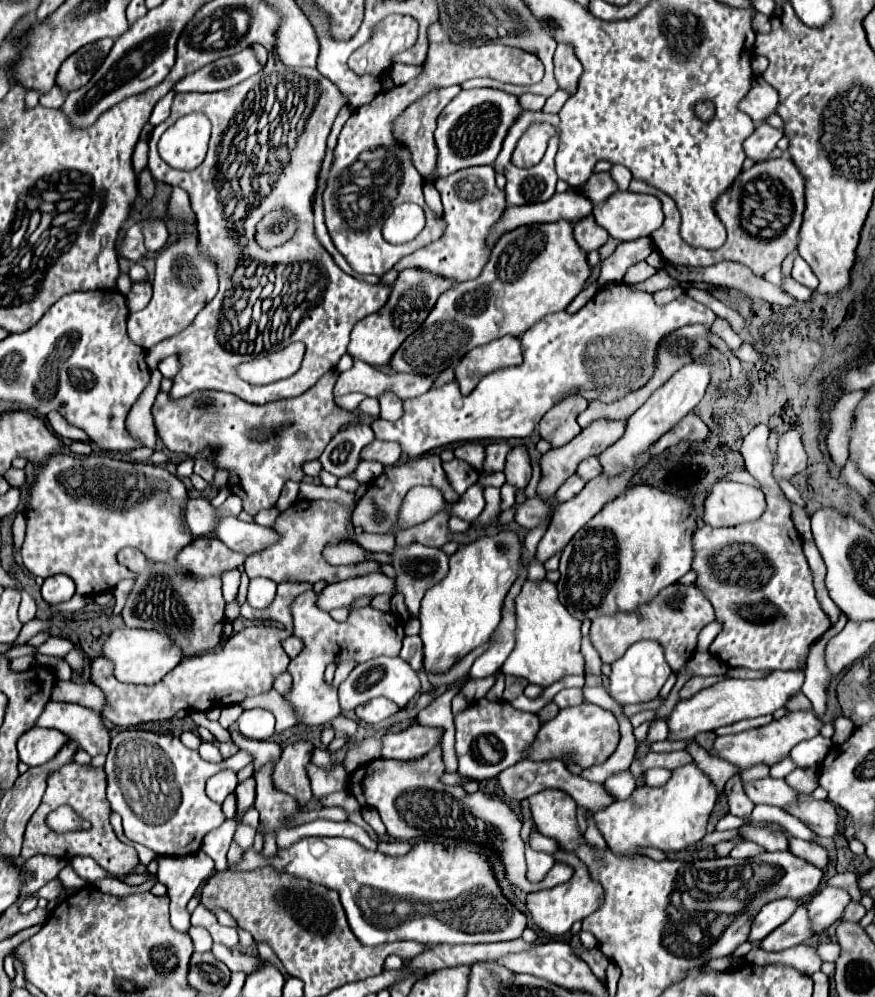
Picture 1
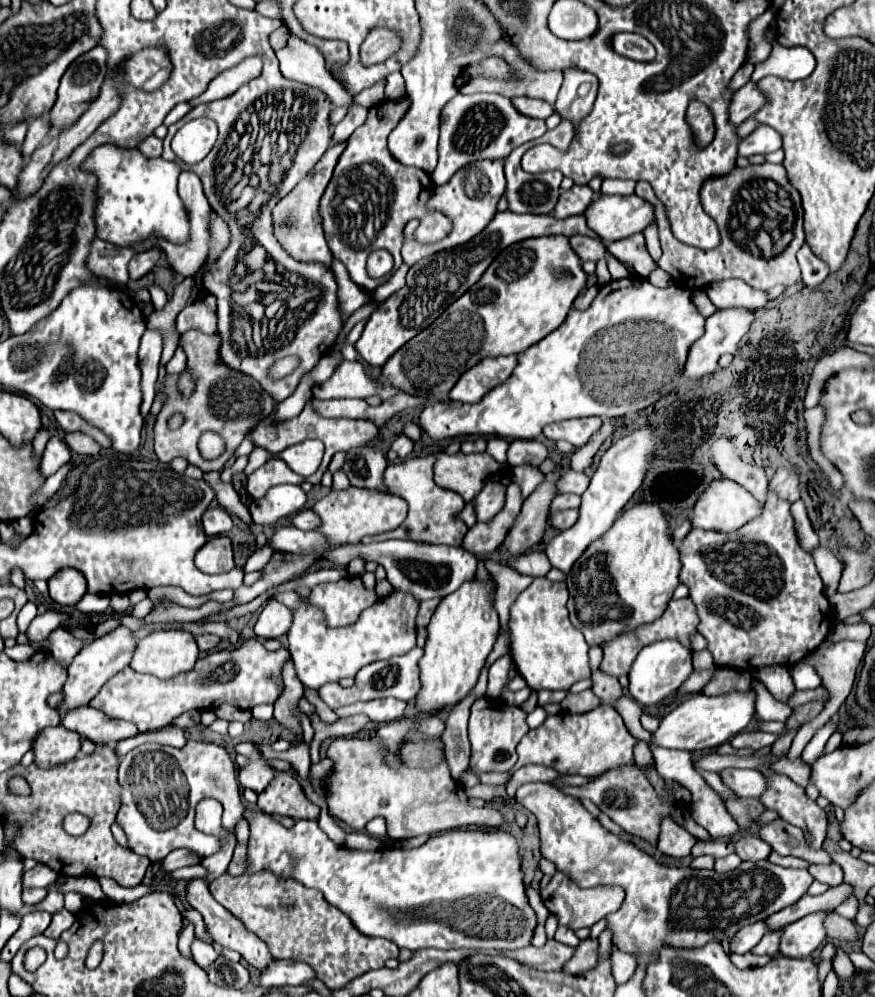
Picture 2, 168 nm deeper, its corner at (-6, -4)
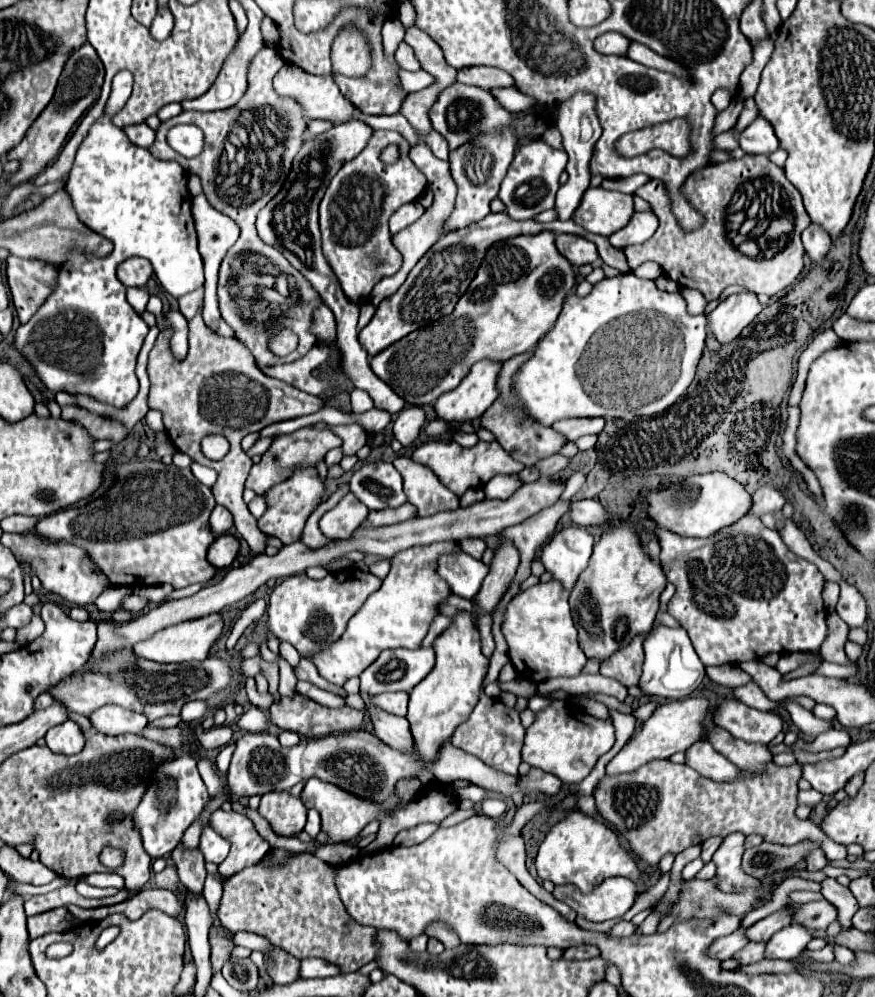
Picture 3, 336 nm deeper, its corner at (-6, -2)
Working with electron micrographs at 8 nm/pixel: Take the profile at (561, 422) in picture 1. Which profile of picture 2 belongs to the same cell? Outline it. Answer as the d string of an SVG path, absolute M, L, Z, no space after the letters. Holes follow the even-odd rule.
M582 417L582 419L566 419L566 421L556 421L546 425L544 435L552 441L564 439L568 443L572 443L574 447L582 447L590 435L598 429L598 425L602 425L600 417Z

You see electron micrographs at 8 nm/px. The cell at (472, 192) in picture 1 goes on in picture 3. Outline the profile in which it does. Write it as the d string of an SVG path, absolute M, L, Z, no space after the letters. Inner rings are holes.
M504 127L496 133L482 133L474 139L474 143L464 143L462 147L454 149L454 153L450 153L450 171L458 185L458 197L456 209L444 225L444 233L468 227L470 223L484 219L490 213L490 201L498 195L500 183L506 177L506 171L514 159L516 141L516 133L510 127Z

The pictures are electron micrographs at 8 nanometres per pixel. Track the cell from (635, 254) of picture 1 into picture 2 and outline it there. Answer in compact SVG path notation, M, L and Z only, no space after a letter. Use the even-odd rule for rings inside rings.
M642 233L610 243L608 253L612 253L620 263L636 269L636 273L642 277L648 277L648 273L654 269L654 261L646 249L646 241Z

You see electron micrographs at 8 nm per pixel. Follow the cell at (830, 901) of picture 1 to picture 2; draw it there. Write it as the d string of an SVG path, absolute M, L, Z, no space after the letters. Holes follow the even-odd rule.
M832 911L810 913L784 927L780 953L788 957L810 957L826 939L826 917Z

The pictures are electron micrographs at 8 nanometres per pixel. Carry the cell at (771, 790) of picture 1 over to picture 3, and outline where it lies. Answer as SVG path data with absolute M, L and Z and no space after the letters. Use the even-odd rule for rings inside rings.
M704 739L686 749L684 763L712 781L734 781L738 777L738 767L714 751L714 747Z

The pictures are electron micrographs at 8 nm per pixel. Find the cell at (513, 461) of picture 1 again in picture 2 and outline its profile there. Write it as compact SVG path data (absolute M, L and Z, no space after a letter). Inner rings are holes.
M512 441L508 449L508 463L510 467L518 467L522 463L538 467L546 459L546 455L546 447L538 441Z

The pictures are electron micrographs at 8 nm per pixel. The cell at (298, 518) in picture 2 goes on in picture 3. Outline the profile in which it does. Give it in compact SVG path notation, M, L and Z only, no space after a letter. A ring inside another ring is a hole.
M348 491L334 509L324 513L320 519L320 529L330 539L348 539L352 531L364 523L368 511L370 509L360 503L352 491Z

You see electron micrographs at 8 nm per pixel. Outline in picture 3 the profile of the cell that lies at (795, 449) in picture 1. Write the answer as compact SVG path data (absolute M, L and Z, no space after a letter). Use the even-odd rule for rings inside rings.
M766 485L766 487L760 487L760 489L752 495L752 507L750 507L748 515L762 517L762 515L766 515L766 513L772 513L772 511L782 509L784 503L786 503L784 495L778 493L774 487Z

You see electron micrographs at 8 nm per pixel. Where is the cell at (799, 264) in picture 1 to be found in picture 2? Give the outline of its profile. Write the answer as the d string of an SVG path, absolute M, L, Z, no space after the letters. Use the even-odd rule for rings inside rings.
M804 245L798 251L798 265L802 269L802 283L806 287L818 287L826 277L826 265L822 265L822 261L818 261L818 257L814 257L814 253L810 253L810 247Z

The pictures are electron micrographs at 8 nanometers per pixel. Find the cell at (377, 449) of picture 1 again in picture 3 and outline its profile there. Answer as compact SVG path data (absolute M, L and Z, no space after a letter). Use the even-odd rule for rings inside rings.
M404 407L394 421L394 437L408 447L426 425L426 413L422 407Z

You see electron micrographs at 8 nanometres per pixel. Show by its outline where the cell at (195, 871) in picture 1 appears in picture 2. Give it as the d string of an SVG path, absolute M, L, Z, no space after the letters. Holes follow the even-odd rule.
M198 939L192 941L192 947L190 947L190 949L192 949L194 961L196 961L202 969L208 969L210 961L214 961L214 959L218 957L218 953L214 951L212 945L208 945L208 943L204 943L204 941L198 941Z

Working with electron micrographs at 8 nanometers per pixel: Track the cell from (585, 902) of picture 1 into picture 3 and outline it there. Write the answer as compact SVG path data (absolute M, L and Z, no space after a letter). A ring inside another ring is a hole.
M612 877L598 885L590 895L582 895L576 887L560 885L554 889L554 897L568 903L578 915L590 921L606 921L622 917L636 901L638 887L628 877Z

